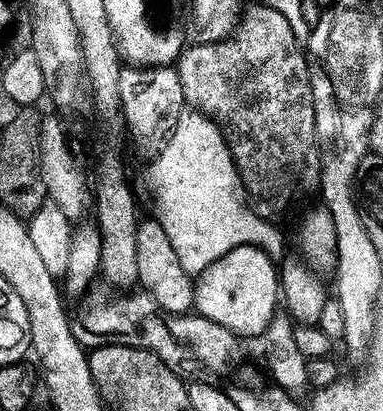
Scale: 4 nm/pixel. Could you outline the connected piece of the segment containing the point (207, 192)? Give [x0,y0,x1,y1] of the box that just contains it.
[153,112,286,276]

